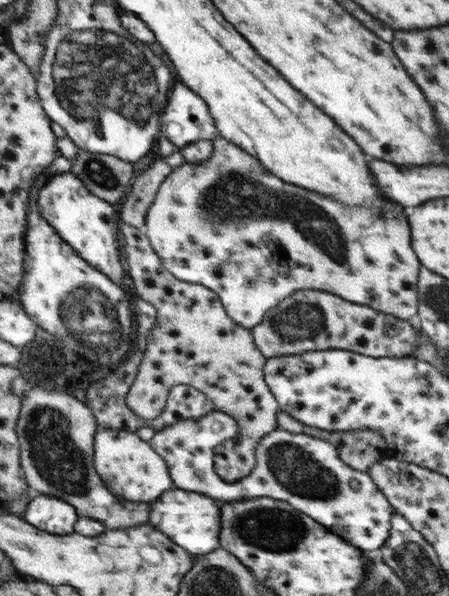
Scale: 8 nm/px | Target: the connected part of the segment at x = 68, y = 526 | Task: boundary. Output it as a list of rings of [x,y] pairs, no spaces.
[[[37,494],[30,503],[26,519],[41,529],[57,535],[75,533],[79,521],[77,507],[65,500],[45,494]]]

